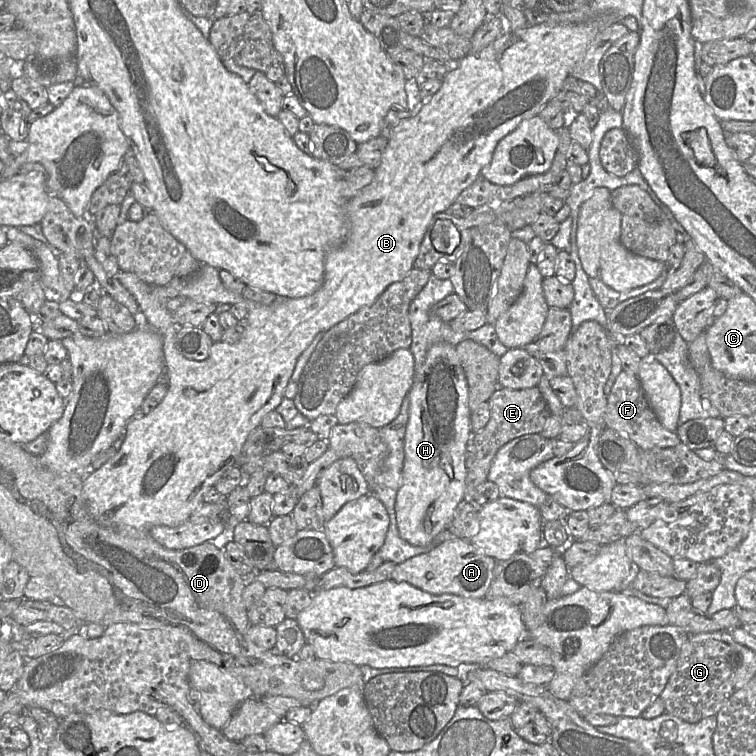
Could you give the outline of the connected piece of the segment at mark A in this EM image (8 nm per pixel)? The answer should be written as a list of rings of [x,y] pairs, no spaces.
[[[454,537],[426,553],[396,564],[391,580],[407,582],[433,595],[453,594],[465,598],[484,598],[495,576],[497,561],[469,540]]]

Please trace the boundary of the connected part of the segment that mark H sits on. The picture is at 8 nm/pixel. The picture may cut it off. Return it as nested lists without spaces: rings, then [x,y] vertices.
[[[439,342],[430,347],[423,365],[415,372],[408,396],[409,419],[404,439],[401,485],[395,501],[396,522],[403,540],[414,546],[429,546],[439,533],[448,529],[455,509],[464,499],[468,471],[465,447],[473,435],[468,406],[468,383],[455,346]]]

